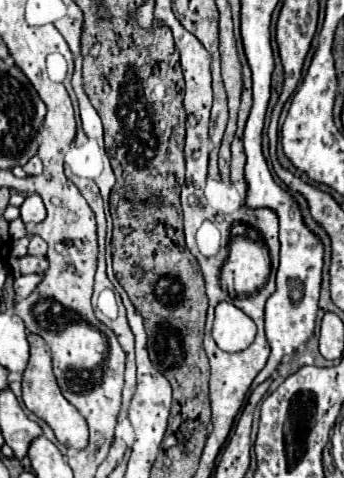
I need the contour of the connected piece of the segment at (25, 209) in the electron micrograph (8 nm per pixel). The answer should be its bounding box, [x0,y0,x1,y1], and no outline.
[21,194,45,224]

